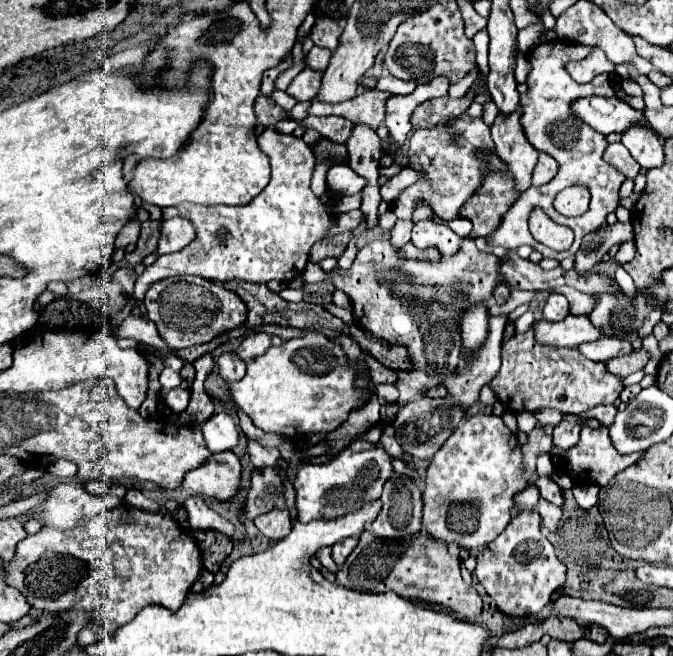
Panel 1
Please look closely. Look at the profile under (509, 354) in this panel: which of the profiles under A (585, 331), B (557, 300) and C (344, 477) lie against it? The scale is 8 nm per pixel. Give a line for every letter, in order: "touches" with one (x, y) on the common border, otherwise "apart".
A: touches (550, 344)
B: apart
C: apart

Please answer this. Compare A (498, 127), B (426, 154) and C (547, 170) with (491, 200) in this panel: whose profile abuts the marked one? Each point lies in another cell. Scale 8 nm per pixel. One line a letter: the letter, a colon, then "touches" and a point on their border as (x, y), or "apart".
A: touches (513, 183)
B: touches (479, 186)
C: apart

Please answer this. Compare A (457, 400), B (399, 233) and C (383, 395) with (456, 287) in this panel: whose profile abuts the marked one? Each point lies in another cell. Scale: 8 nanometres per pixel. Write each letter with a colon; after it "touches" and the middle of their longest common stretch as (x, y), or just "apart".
A: touches (455, 370)
B: touches (393, 244)
C: touches (398, 390)

